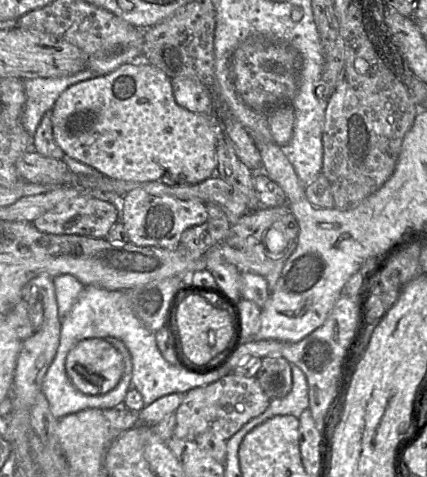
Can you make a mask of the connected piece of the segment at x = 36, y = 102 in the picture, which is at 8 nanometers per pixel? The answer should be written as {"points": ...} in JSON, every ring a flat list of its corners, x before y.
{"points":[[86,68,71,76,23,80,26,102,21,121,24,129,33,137,43,116,50,111,59,96,70,86,97,77]]}

